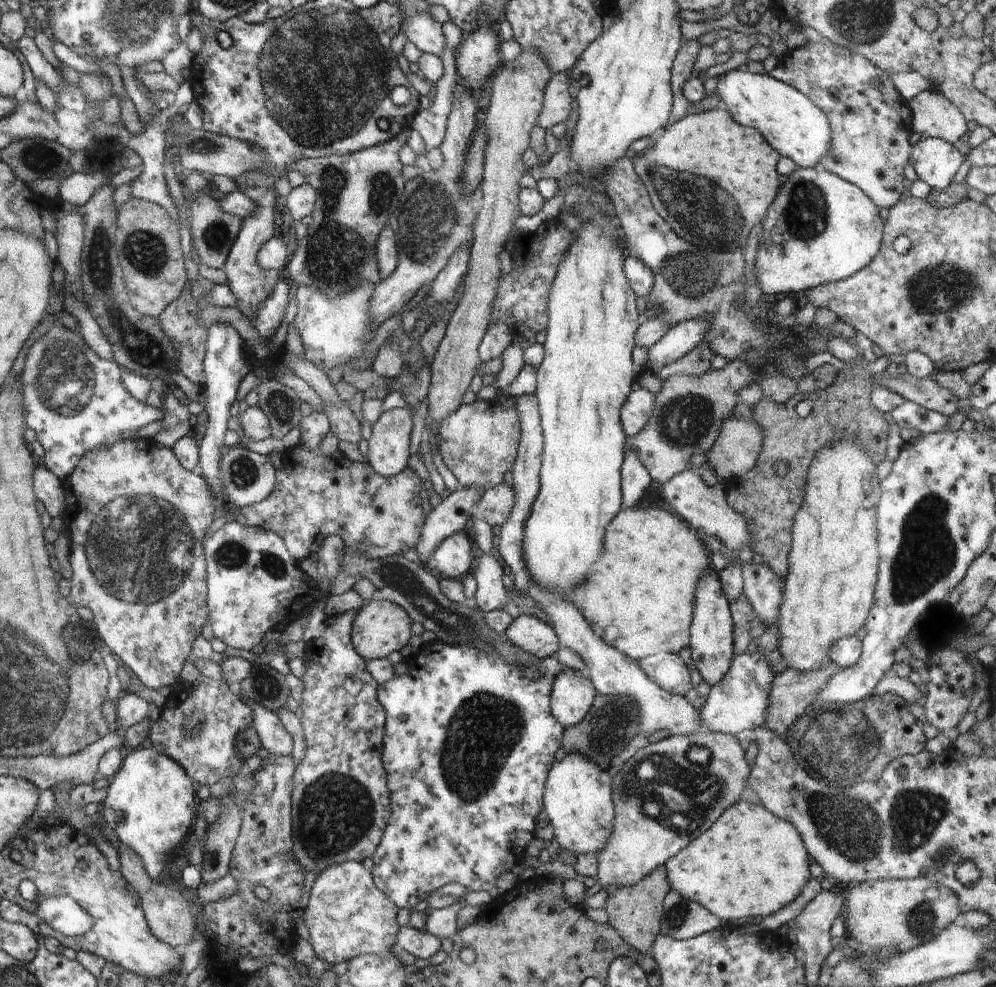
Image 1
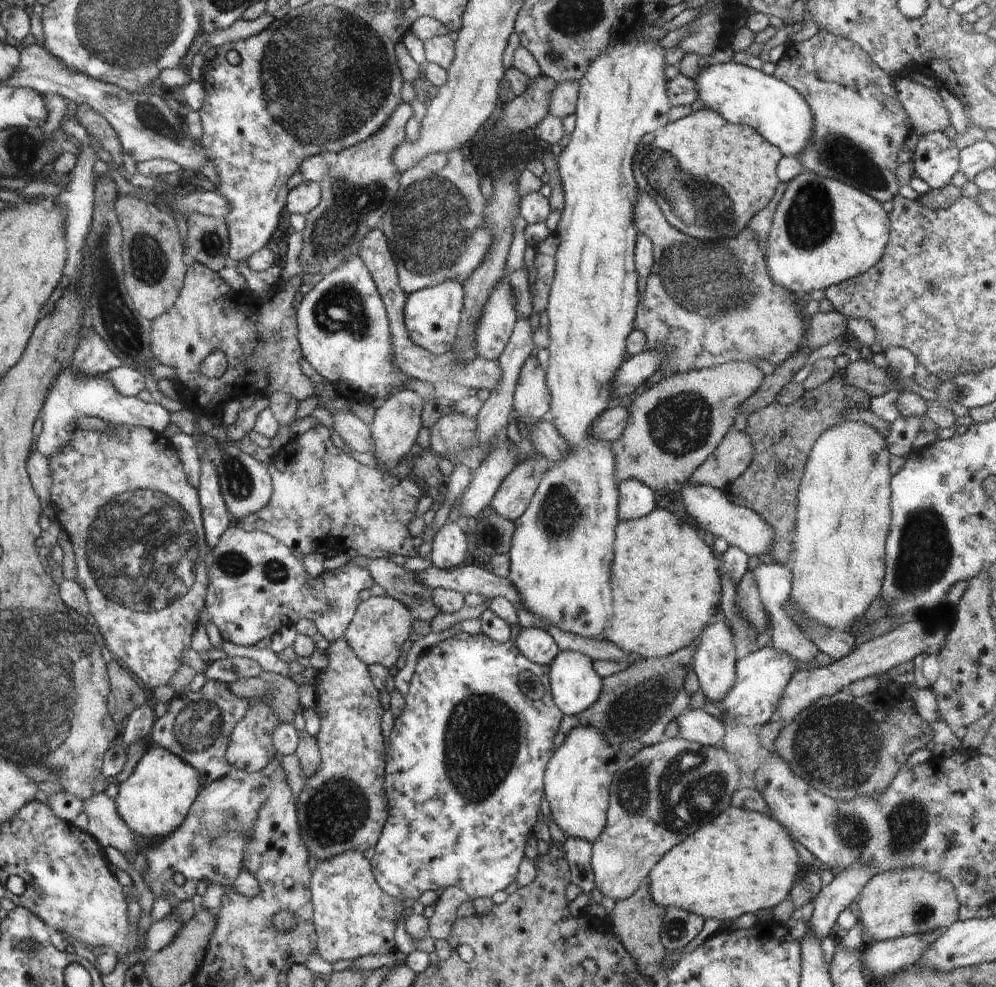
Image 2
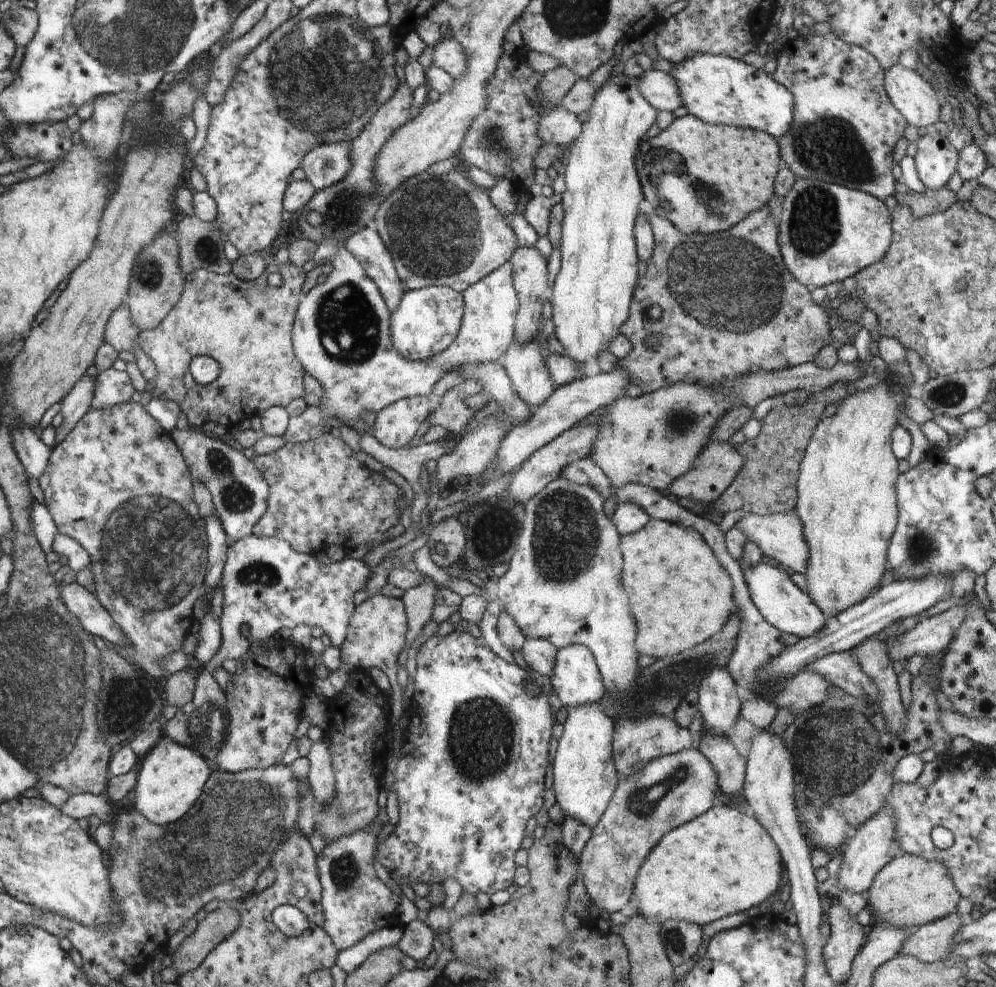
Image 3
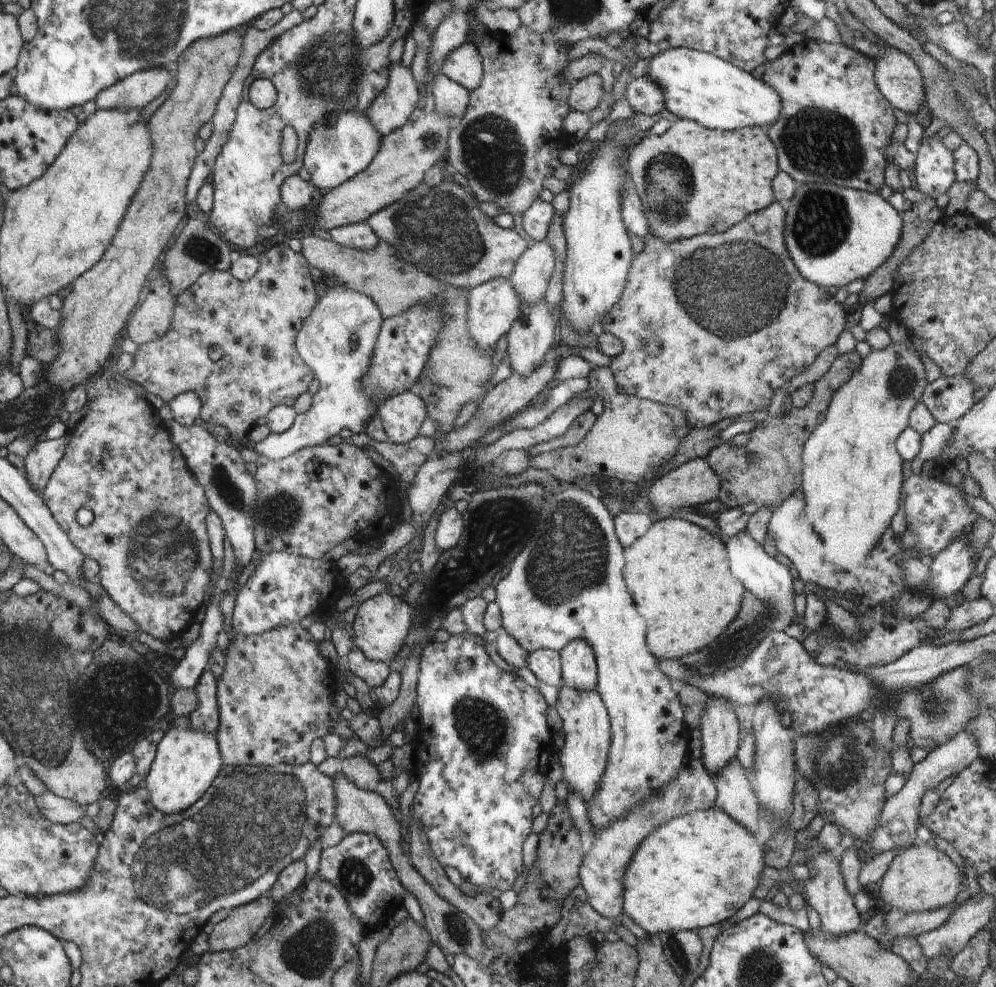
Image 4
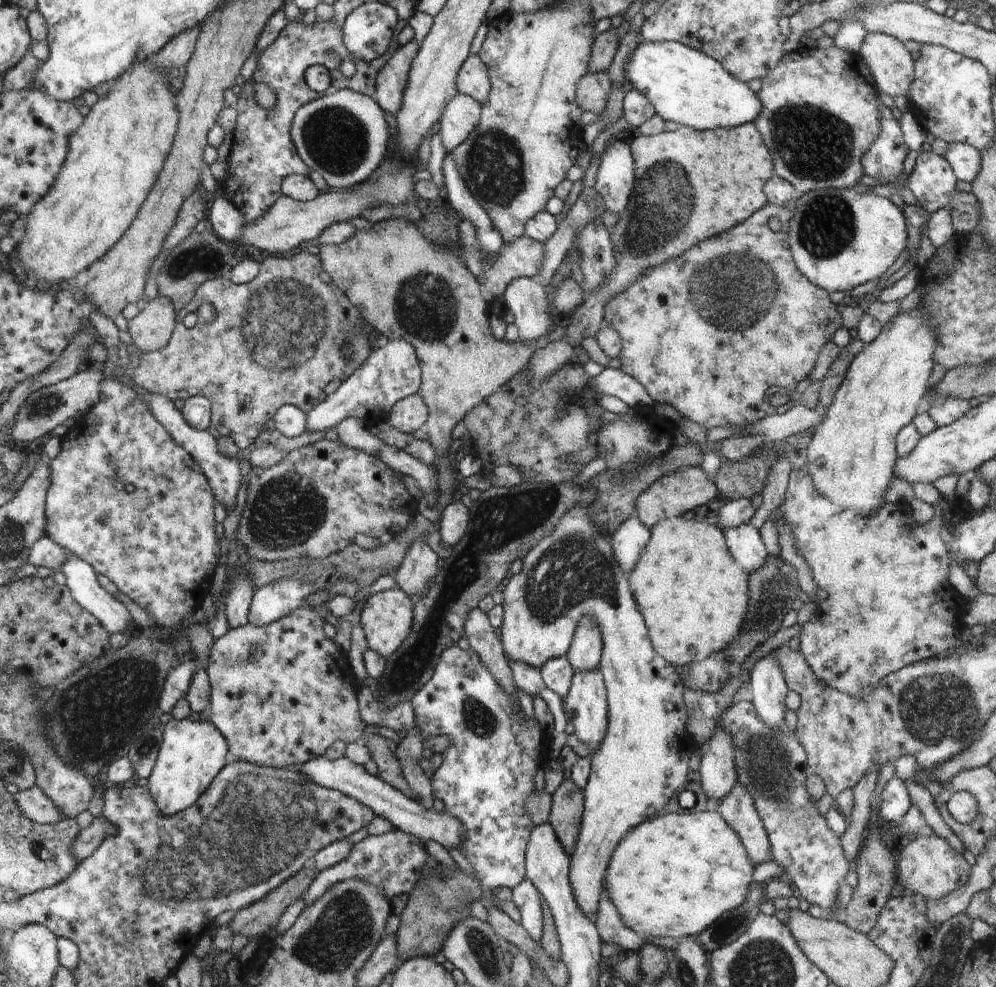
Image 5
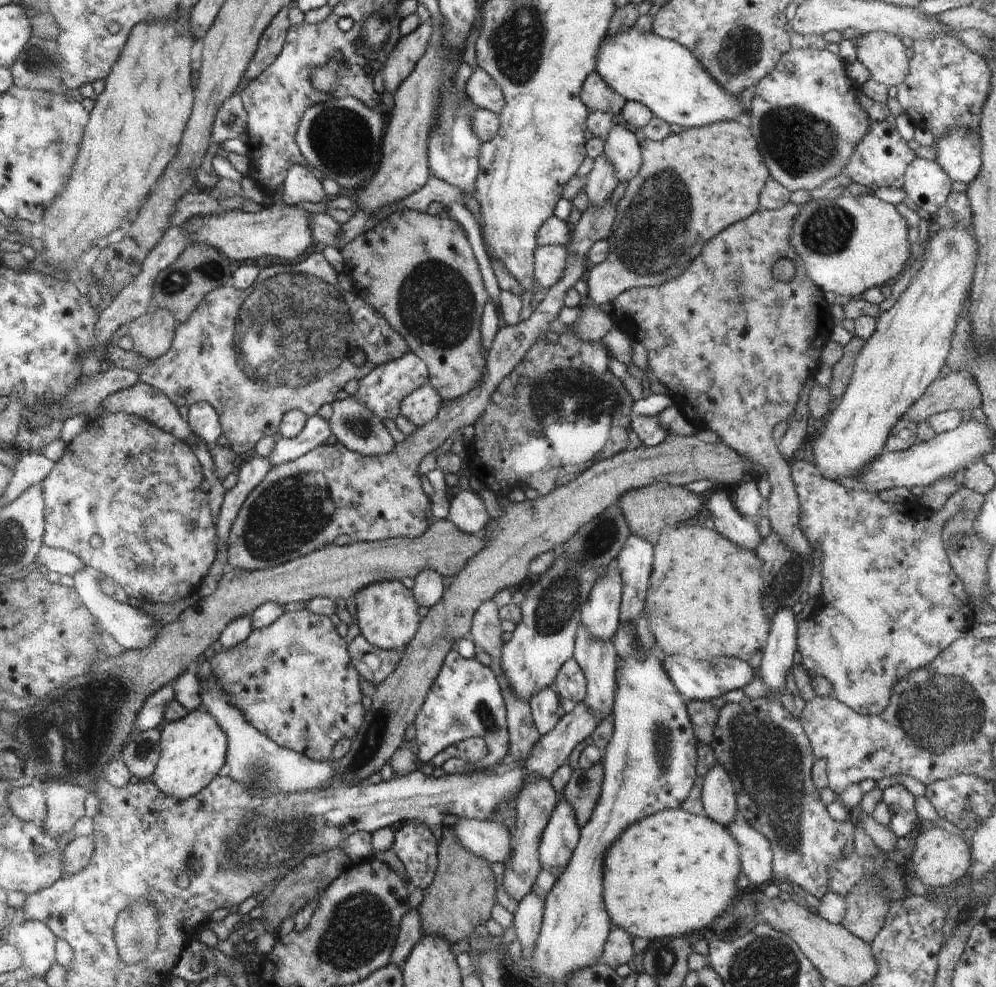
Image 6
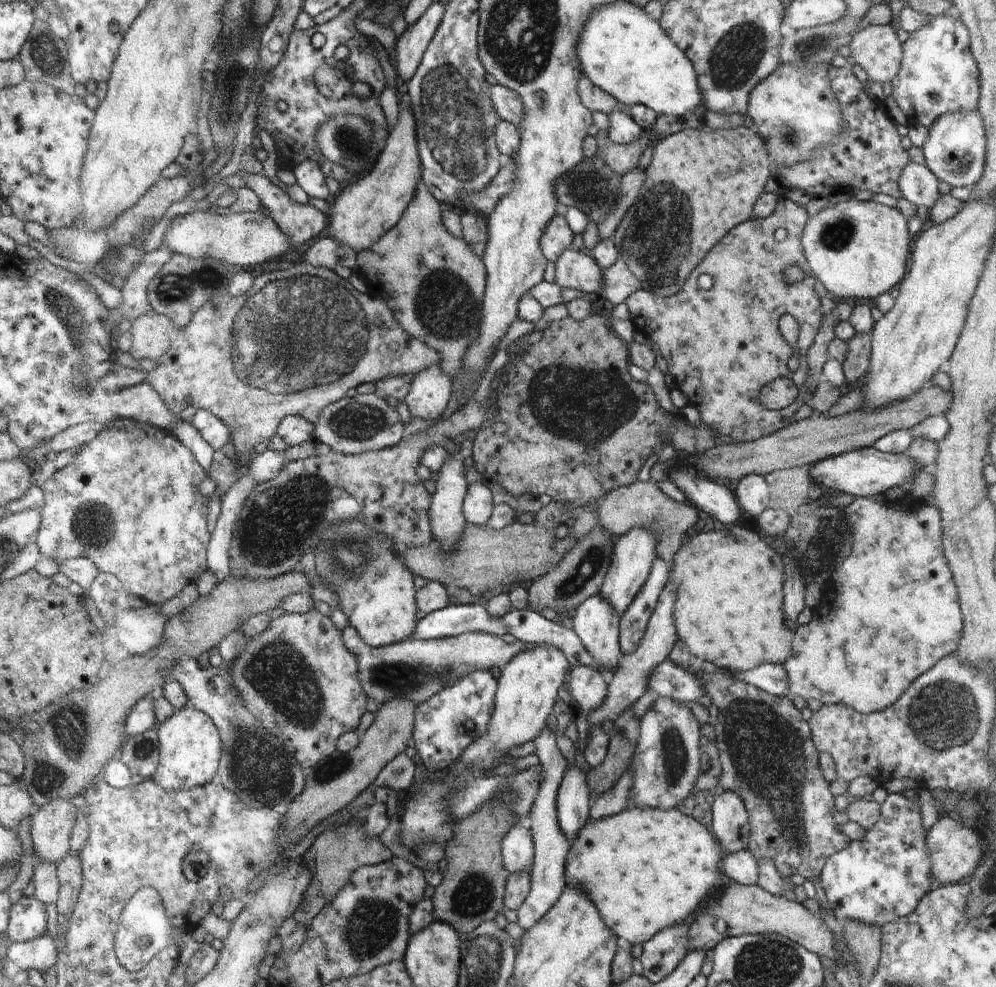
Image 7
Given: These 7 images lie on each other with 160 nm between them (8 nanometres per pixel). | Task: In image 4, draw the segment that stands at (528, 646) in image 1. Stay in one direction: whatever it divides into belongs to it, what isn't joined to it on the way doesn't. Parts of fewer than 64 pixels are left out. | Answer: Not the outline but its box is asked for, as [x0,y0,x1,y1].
[527,649,562,688]

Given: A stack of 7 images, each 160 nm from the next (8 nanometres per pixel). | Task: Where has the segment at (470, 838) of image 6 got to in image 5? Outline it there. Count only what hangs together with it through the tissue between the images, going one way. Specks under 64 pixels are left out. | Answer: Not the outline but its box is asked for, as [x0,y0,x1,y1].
[290,755,465,849]

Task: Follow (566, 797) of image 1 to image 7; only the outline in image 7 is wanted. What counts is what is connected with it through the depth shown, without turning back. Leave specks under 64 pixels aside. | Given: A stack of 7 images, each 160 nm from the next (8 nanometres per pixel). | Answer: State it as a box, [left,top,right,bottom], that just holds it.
[569,593,623,676]

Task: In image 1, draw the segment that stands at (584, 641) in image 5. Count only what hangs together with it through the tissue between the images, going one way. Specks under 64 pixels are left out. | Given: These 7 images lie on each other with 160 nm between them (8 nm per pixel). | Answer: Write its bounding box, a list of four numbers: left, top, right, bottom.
[549,666,596,728]

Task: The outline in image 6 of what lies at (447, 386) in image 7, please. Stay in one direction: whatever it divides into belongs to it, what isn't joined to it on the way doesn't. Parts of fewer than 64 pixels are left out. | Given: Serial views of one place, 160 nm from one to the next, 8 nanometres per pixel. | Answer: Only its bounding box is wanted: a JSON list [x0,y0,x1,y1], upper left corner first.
[401,384,443,428]

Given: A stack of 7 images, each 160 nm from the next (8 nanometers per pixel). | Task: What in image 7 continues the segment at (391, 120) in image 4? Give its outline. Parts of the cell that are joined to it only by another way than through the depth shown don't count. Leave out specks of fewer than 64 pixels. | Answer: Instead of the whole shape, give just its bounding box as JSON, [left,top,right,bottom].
[395,3,444,83]

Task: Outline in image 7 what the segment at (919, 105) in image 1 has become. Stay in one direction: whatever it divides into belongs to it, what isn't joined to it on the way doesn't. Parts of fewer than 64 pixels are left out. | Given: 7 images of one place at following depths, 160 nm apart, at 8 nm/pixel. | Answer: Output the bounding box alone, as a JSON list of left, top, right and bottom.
[848,24,903,82]

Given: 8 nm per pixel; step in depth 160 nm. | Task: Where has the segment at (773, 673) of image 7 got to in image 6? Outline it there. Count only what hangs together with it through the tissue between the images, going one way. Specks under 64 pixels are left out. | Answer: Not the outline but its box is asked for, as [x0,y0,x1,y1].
[660,655,758,700]

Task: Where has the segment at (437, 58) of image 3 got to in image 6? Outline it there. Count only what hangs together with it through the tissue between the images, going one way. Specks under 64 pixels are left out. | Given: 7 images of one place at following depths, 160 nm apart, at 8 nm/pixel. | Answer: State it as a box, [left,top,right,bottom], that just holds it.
[465,68,505,115]

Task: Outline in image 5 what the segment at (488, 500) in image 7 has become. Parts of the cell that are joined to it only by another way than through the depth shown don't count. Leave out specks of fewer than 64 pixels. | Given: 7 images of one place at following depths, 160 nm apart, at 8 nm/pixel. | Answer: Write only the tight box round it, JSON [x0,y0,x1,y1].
[439,501,469,548]

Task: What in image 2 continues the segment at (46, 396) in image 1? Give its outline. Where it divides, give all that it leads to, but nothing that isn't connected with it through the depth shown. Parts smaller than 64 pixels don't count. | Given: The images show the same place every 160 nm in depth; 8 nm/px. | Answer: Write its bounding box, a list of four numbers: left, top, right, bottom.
[37,363,170,459]

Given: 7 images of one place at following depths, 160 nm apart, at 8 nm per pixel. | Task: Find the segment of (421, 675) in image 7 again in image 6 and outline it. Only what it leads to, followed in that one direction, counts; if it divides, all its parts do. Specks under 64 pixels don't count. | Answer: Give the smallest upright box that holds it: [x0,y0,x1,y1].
[349,634,403,687]

